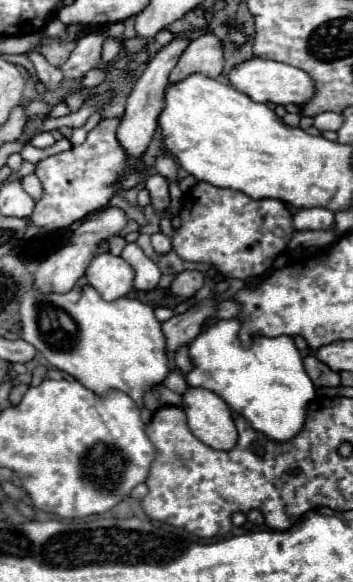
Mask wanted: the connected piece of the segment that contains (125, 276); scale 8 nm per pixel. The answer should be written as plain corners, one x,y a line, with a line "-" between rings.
102,253
96,255
88,265
86,279
88,285
92,285
104,301
114,301
132,289
134,271
122,257

